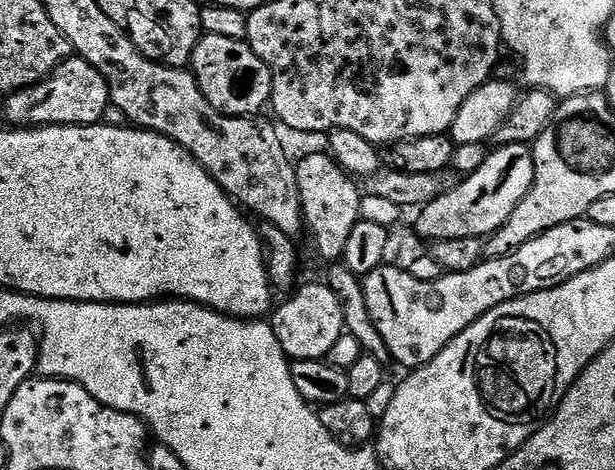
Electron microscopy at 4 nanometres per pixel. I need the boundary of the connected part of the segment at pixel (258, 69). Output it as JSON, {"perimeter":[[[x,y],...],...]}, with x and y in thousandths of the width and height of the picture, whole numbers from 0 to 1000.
{"perimeter":[[[330,72],[317,109],[311,115],[307,147],[317,160],[320,179],[361,243],[377,243],[387,251],[420,245],[426,226],[433,228],[441,213],[441,149],[411,111],[400,87],[372,77]]]}

